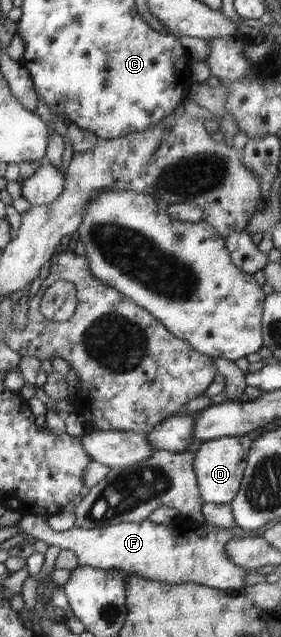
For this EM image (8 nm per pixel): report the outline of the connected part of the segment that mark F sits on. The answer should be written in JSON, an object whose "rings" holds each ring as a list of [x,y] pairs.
{"rings":[[[24,515],[20,521],[16,522],[16,527],[21,528],[24,534],[31,535],[36,540],[45,542],[49,547],[56,546],[60,547],[60,549],[72,551],[78,557],[79,566],[122,570],[123,572],[128,572],[128,574],[141,575],[146,580],[165,582],[166,584],[196,583],[217,588],[218,590],[242,591],[244,589],[244,573],[253,571],[240,568],[234,564],[233,559],[229,556],[229,549],[227,549],[229,543],[233,542],[234,539],[244,539],[244,531],[238,538],[234,531],[227,531],[227,529],[223,528],[204,529],[206,535],[200,535],[198,533],[198,525],[192,525],[194,535],[176,535],[178,537],[176,539],[174,535],[166,533],[174,525],[162,526],[145,520],[140,523],[111,524],[110,526],[90,530],[73,528],[64,532],[53,531],[49,527],[46,517],[40,515]]]}

